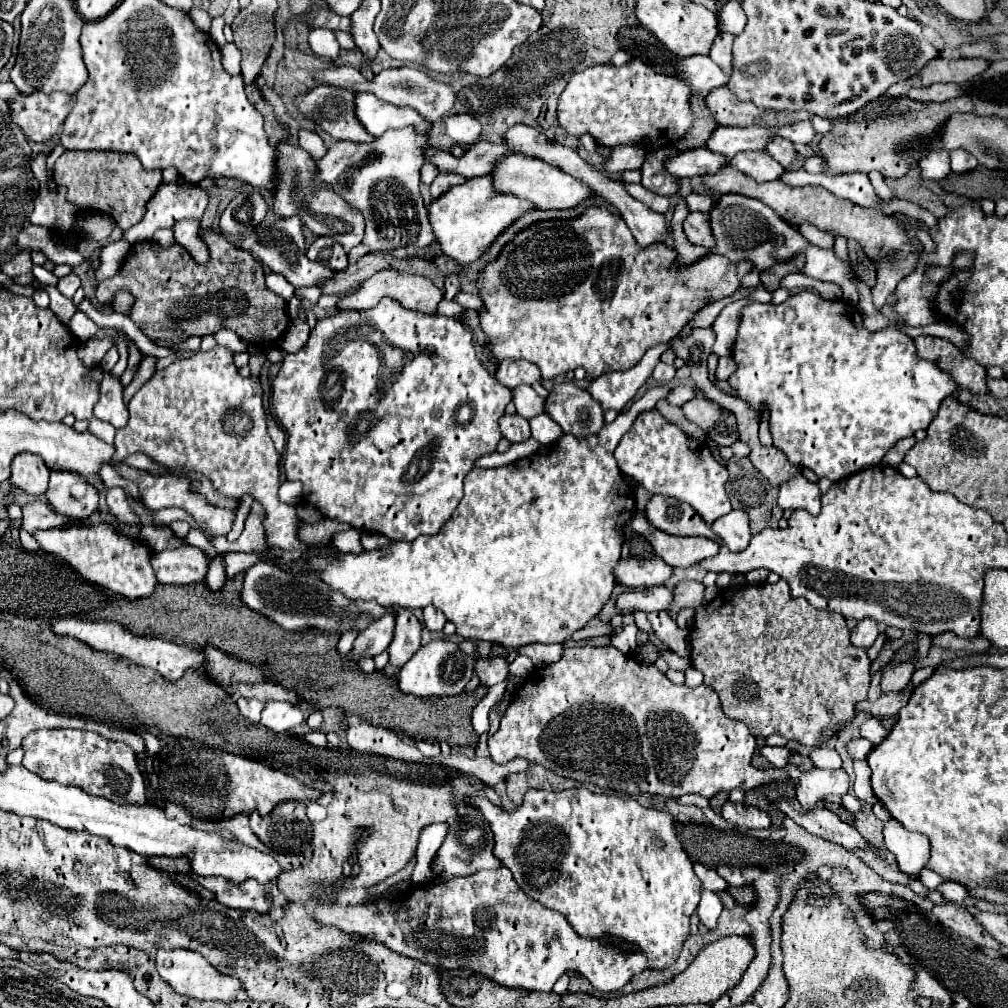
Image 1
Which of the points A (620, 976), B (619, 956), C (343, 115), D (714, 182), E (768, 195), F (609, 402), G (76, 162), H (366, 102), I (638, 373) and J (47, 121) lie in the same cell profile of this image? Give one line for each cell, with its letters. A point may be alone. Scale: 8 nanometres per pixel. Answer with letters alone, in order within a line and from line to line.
A B
C
D E
F I
G
H
J

